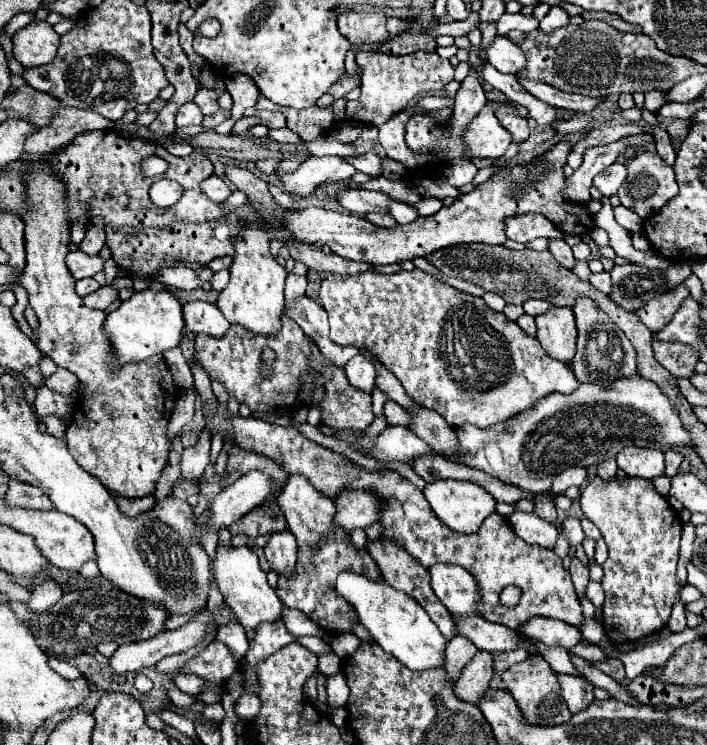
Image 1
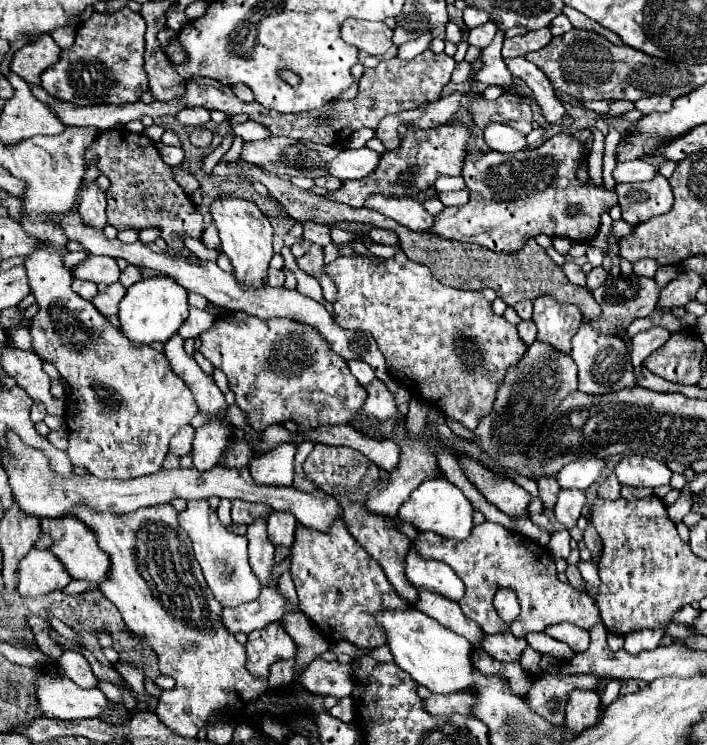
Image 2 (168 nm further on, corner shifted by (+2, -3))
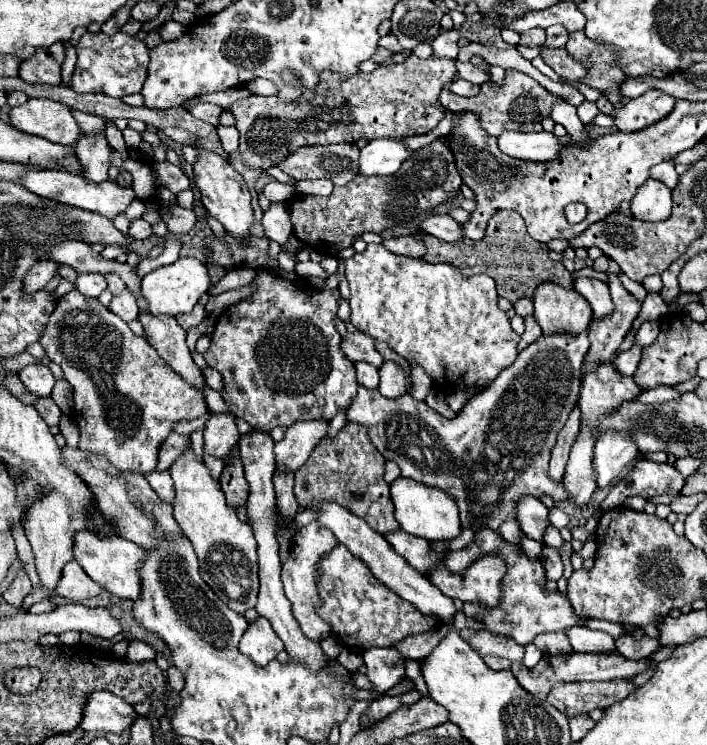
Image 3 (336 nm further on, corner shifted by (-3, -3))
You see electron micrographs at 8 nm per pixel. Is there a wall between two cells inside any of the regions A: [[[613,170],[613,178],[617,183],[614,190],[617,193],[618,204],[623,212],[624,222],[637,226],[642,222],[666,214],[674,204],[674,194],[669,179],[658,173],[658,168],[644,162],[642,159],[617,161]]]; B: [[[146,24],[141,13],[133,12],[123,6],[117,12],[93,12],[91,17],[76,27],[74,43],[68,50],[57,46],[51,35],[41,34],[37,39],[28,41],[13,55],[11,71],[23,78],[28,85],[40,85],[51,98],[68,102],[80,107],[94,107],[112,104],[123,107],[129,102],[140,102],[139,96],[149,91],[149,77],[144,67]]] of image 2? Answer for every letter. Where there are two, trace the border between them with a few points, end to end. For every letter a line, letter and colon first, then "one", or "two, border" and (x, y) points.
A: two, border (658, 173), (647, 180), (617, 183)
B: two, border (63, 50), (58, 60), (40, 74), (39, 84)

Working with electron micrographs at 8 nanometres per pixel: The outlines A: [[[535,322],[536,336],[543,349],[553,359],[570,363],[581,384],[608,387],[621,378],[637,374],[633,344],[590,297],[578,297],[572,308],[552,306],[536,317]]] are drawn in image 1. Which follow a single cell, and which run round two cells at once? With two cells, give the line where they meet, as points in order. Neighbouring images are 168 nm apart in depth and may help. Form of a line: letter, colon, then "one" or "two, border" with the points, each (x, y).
A: two, border (572, 308), (577, 334), (575, 352), (570, 362)

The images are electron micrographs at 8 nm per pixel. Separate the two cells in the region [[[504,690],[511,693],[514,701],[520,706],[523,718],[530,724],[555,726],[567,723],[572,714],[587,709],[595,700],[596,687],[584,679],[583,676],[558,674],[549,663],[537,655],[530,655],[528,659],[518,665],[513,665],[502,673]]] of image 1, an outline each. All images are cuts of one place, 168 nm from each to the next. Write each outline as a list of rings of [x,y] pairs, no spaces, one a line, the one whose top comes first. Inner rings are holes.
[[[539,654],[530,655],[522,663],[513,665],[503,672],[502,684],[504,690],[509,691],[514,701],[517,701],[523,712],[523,718],[530,724],[555,726],[565,724],[571,719],[572,713],[563,700],[558,673]]]
[[[558,674],[563,700],[572,714],[580,713],[587,709],[595,700],[596,687],[584,679],[583,676]]]

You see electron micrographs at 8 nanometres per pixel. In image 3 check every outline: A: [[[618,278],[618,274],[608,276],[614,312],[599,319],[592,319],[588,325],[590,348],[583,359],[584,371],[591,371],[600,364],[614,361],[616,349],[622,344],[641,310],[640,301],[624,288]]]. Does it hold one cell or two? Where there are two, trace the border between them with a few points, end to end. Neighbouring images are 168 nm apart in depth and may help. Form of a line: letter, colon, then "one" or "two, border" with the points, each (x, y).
A: one

